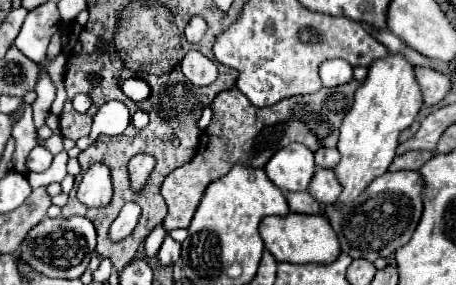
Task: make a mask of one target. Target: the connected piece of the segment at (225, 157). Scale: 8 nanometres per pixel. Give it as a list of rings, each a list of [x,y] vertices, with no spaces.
[[[351,80],[347,84],[341,84],[337,88],[321,88],[317,90],[315,94],[305,94],[305,96],[291,96],[291,98],[285,98],[283,102],[277,102],[273,108],[255,108],[237,88],[231,88],[231,90],[225,90],[221,92],[213,102],[213,120],[211,124],[201,132],[201,140],[199,140],[199,148],[193,156],[193,160],[177,170],[173,170],[169,174],[169,178],[163,182],[161,186],[161,194],[169,206],[169,212],[163,220],[163,226],[169,230],[173,228],[189,228],[189,222],[207,190],[207,186],[225,176],[235,164],[243,164],[243,166],[249,166],[249,168],[263,168],[267,164],[267,160],[277,152],[281,150],[283,146],[289,146],[293,142],[299,142],[299,144],[305,144],[311,152],[317,150],[317,148],[335,148],[337,146],[337,140],[339,140],[339,126],[347,114],[347,110],[351,108],[351,102],[353,102],[353,92],[359,88],[359,82],[357,80]]]

